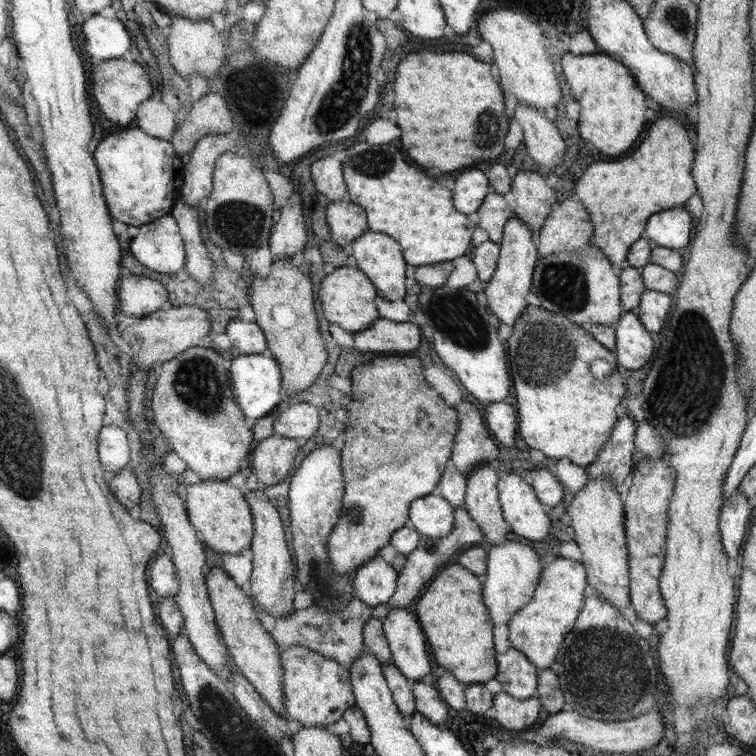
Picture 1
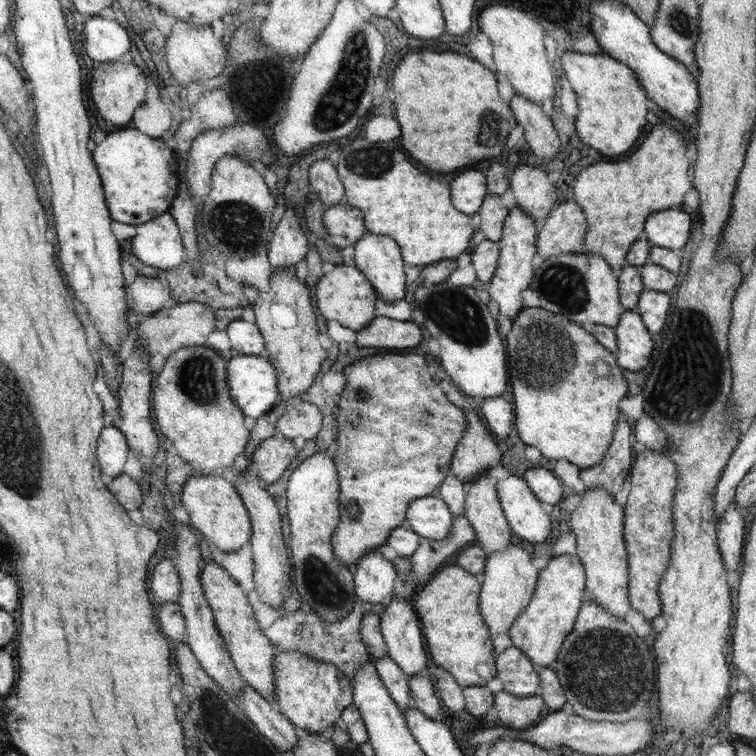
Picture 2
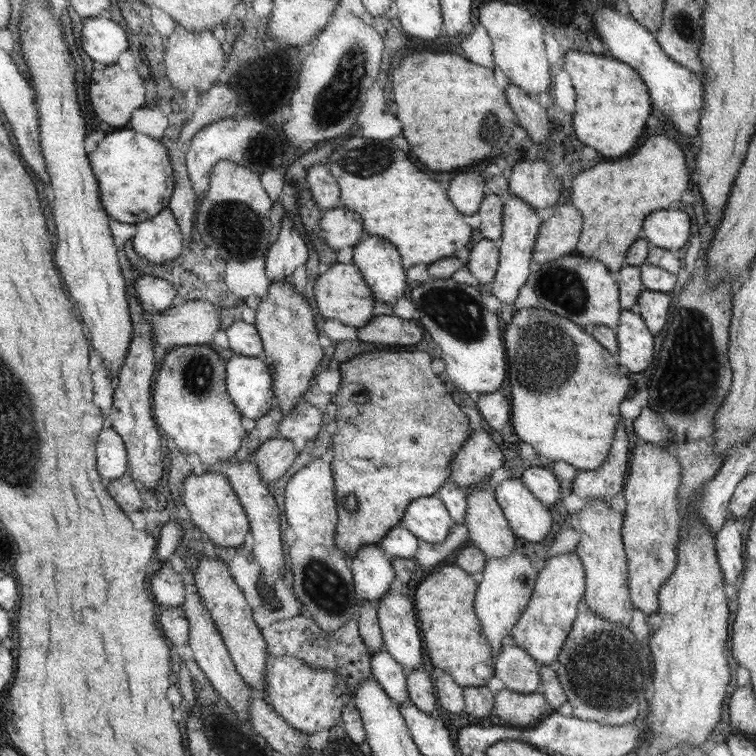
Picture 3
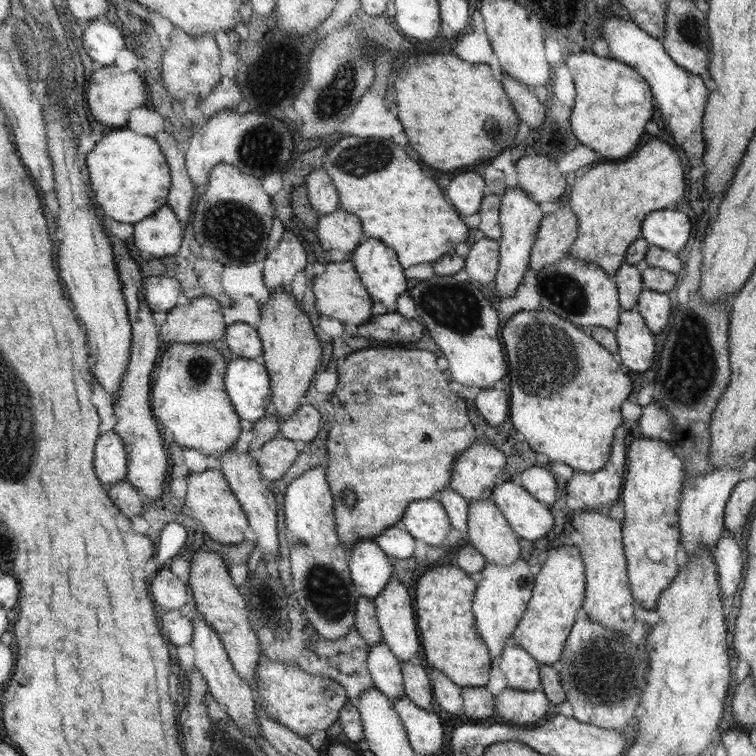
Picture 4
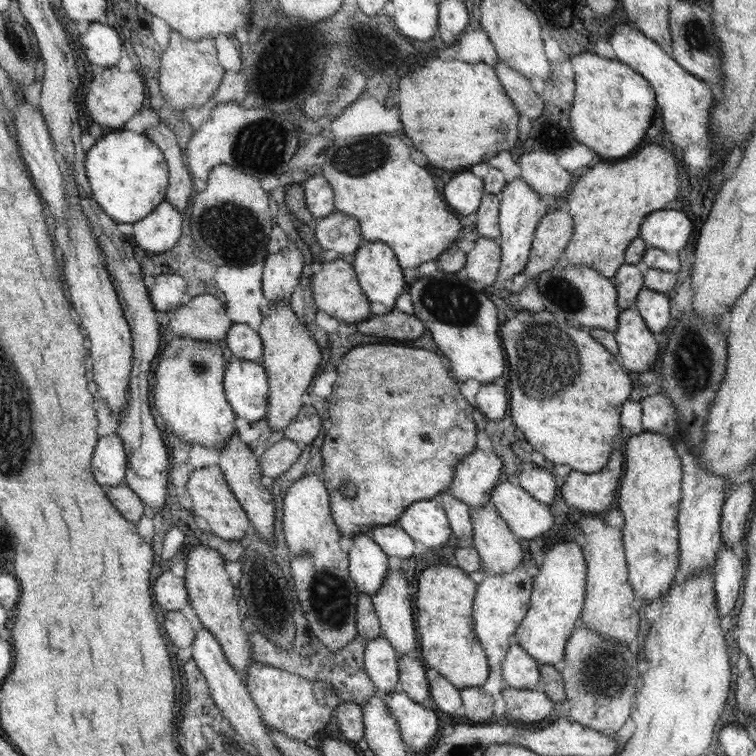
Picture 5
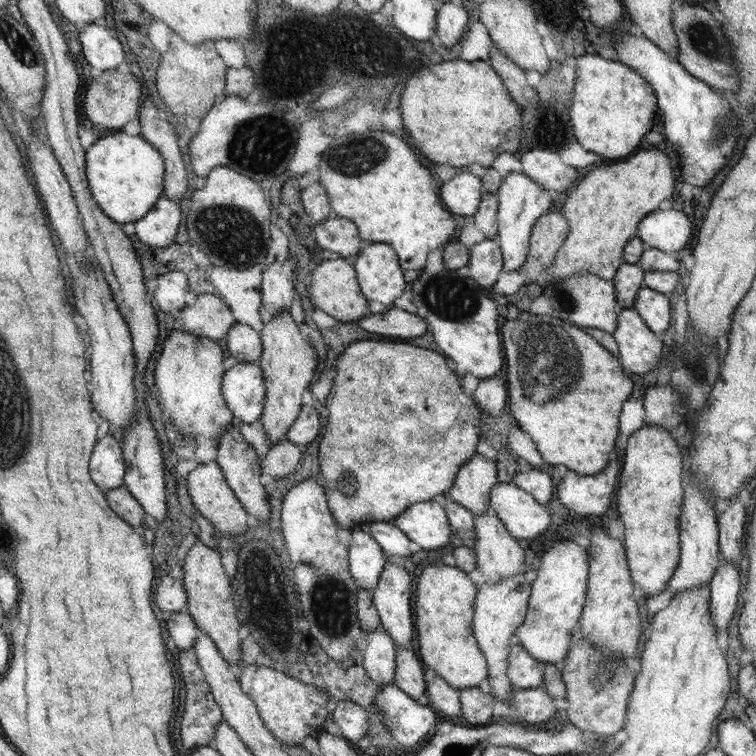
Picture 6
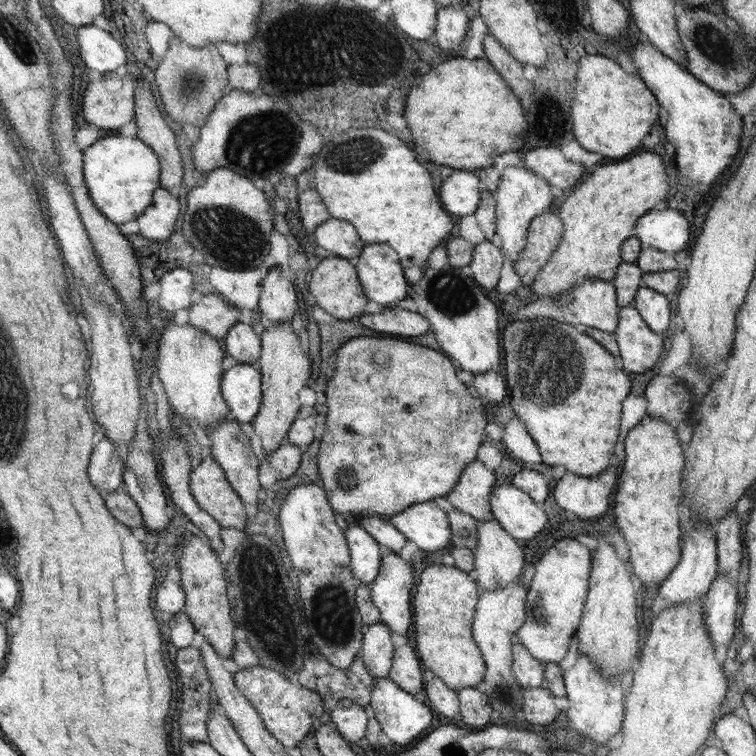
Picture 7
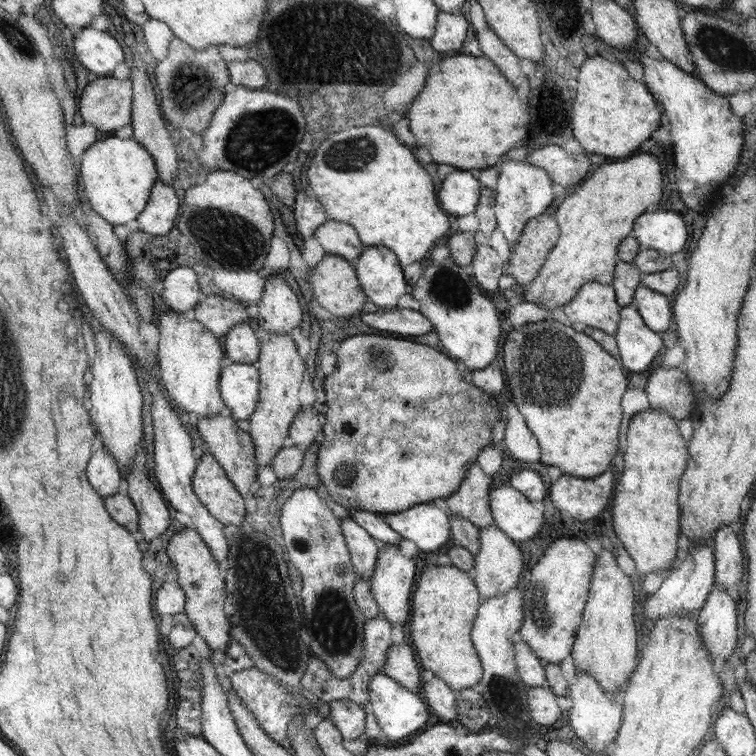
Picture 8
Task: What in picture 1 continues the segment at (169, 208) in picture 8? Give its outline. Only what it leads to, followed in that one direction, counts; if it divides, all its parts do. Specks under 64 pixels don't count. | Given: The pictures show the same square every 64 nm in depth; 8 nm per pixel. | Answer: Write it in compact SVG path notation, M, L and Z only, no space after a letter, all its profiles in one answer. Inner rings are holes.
M171 215L142 225L129 251L151 271L174 274L185 268L185 246Z

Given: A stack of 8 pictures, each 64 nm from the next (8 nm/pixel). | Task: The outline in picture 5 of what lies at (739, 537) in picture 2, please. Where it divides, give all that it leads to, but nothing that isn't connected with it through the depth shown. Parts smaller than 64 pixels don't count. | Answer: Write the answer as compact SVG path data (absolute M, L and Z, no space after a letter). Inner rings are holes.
M721 546L718 552L717 561L714 564L714 578L716 580L717 604L720 607L722 618L734 608L736 596L740 594L742 580L744 580L744 566L740 558L736 558L735 548L728 549L728 546Z

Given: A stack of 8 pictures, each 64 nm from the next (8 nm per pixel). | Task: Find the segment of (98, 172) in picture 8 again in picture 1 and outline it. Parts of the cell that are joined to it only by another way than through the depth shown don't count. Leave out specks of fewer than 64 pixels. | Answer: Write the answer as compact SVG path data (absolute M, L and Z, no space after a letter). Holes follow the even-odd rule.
M126 128L104 138L94 156L101 168L106 200L115 220L141 227L171 214L174 203L181 196L185 163L178 158L170 141L150 136L141 128Z

